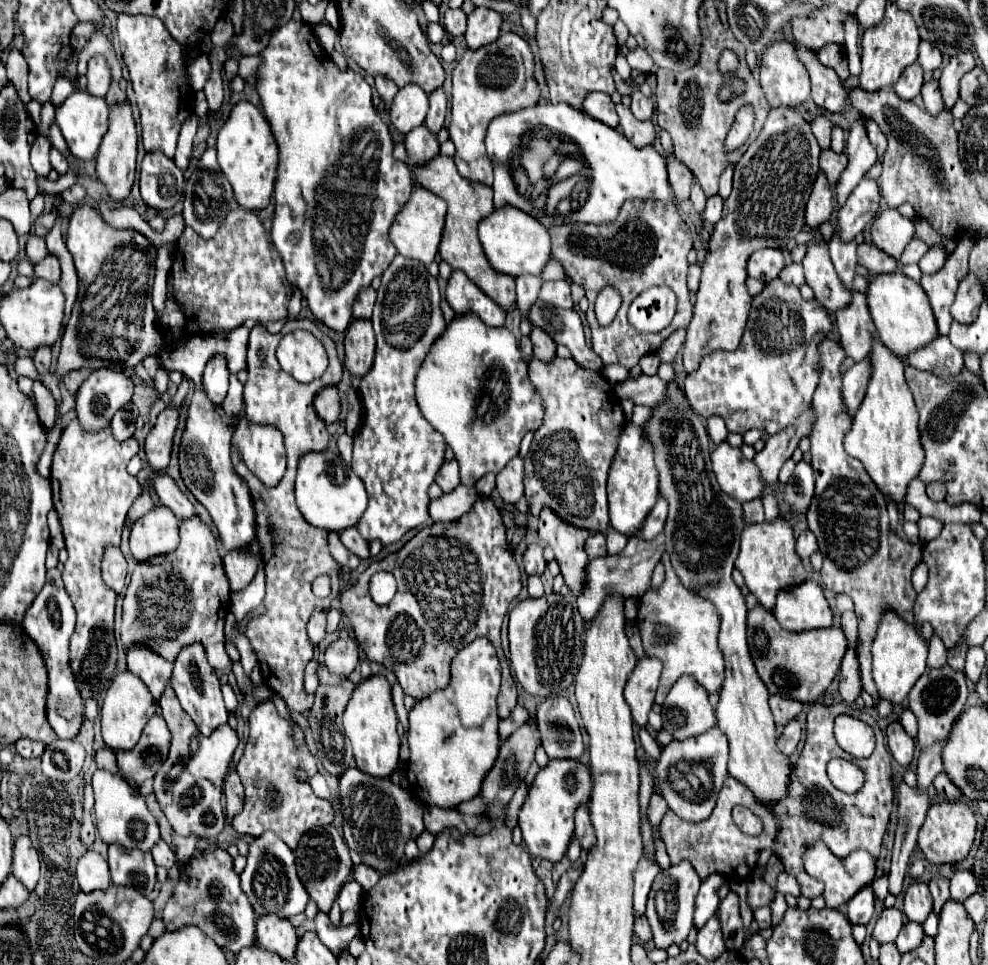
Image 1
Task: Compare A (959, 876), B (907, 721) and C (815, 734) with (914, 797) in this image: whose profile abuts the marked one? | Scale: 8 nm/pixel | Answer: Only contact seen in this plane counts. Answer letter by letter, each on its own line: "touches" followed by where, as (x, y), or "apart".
A: apart
B: apart
C: touches (894, 790)

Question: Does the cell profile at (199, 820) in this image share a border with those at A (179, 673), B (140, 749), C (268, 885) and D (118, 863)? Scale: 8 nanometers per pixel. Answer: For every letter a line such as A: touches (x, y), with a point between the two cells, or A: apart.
A: touches (191, 716)
B: touches (169, 746)
C: apart
D: apart

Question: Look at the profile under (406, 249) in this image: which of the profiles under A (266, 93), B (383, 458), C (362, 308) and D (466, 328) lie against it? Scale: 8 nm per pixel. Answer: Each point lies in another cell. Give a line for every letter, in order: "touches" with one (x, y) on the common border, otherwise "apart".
A: touches (394, 219)
B: touches (414, 258)
C: apart
D: apart

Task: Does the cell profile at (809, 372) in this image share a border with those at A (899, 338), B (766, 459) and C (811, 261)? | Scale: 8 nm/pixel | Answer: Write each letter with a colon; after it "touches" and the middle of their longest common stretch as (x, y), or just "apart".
A: apart
B: touches (792, 423)
C: touches (823, 306)

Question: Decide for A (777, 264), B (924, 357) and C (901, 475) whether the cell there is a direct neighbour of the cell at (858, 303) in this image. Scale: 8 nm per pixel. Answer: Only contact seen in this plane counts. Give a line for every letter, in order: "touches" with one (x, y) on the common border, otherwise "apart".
A: apart
B: apart
C: touches (870, 346)

